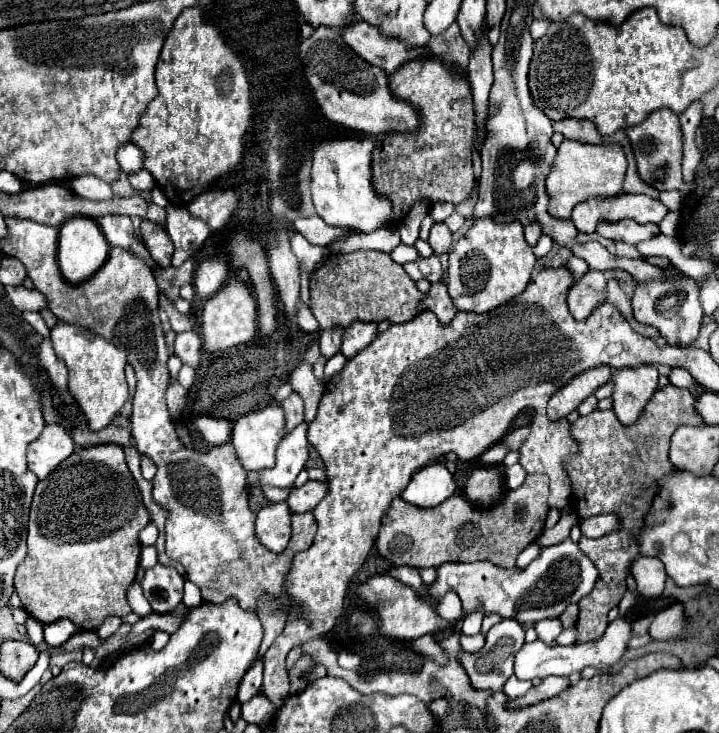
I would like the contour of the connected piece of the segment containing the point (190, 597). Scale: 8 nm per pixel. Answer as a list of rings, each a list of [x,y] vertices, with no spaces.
[[[186,581],[186,585],[184,585],[184,605],[186,607],[196,607],[196,605],[200,605],[202,603],[202,597],[200,597],[200,589],[194,585],[194,583],[190,583],[190,581]]]

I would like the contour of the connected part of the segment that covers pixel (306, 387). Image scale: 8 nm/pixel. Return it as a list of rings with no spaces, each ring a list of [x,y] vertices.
[[[308,363],[298,365],[298,367],[290,373],[290,379],[288,379],[288,381],[292,383],[292,391],[296,391],[298,395],[302,395],[302,399],[304,399],[304,403],[306,403],[304,421],[310,423],[310,421],[316,417],[320,399],[322,399],[322,395],[324,395],[324,383],[314,377],[312,365],[308,365]]]

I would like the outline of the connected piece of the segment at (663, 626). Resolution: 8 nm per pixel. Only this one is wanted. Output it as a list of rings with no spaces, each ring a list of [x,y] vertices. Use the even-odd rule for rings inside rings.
[[[672,605],[654,617],[648,631],[652,639],[674,639],[684,631],[684,627],[686,621],[684,621],[682,605]]]

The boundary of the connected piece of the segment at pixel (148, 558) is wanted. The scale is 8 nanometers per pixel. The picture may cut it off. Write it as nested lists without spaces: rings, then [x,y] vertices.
[[[142,547],[142,553],[140,553],[140,565],[144,569],[150,569],[152,565],[156,565],[156,549],[154,547]]]

